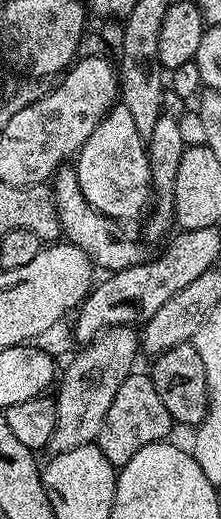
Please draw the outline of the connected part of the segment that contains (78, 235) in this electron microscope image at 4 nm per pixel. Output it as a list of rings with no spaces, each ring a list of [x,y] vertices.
[[[68,177],[65,183],[55,184],[54,194],[63,238],[88,254],[88,258],[99,270],[101,267],[104,273],[115,273],[122,269],[130,269],[149,258],[150,253],[143,247],[145,244],[139,238],[136,240],[123,235],[120,232],[121,224],[117,220],[98,213],[98,209],[94,209],[90,201],[86,201],[74,177]]]

